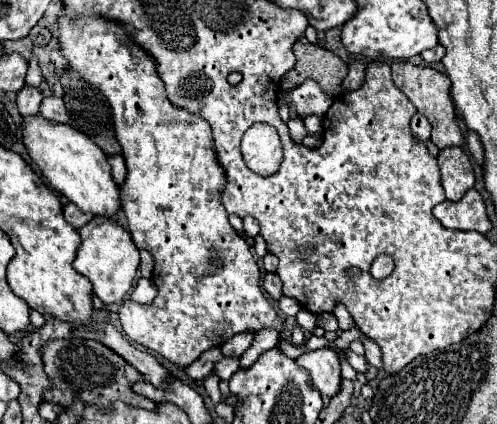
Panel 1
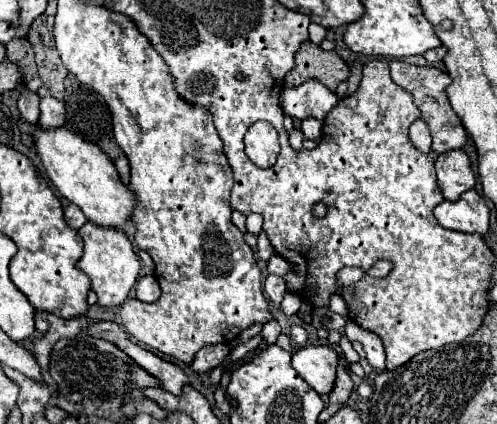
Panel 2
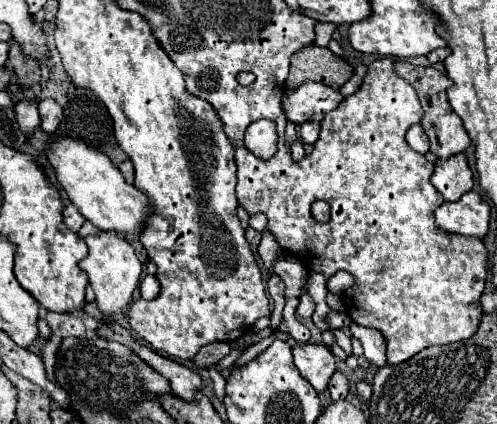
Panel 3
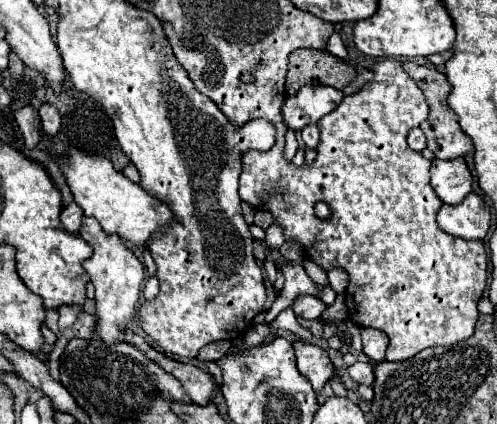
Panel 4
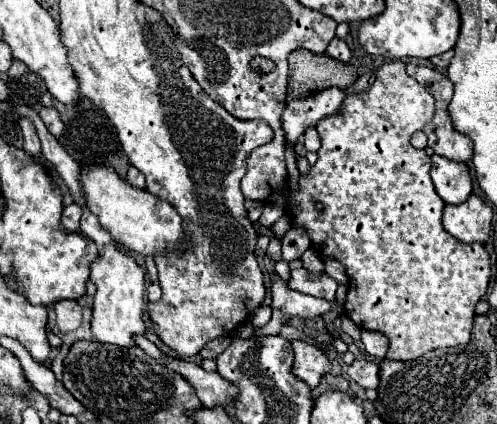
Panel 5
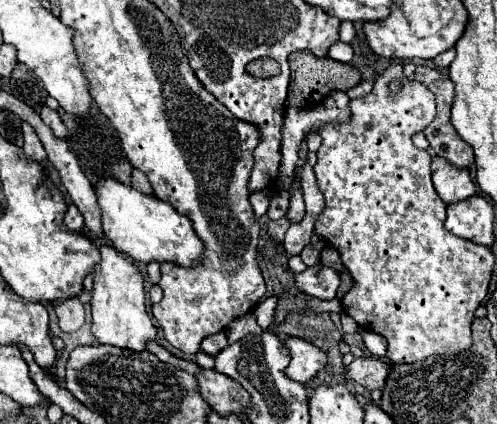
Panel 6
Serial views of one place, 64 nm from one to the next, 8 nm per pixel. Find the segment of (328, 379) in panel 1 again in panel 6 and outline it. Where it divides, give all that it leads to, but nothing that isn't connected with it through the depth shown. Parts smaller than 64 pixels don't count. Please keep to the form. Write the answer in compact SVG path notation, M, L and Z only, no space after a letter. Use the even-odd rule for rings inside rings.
M288 338L286 340L286 346L292 354L292 360L290 360L290 366L286 370L286 376L302 382L302 384L308 384L312 382L312 378L328 366L328 358L326 354L314 346L312 342L304 340L304 338Z

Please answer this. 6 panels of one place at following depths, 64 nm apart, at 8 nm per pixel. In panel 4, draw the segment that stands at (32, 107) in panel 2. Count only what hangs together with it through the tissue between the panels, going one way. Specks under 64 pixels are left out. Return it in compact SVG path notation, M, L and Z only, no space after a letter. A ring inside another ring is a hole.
M30 104L28 106L22 106L22 108L14 110L14 118L18 122L20 132L24 134L26 146L28 148L36 148L38 138L40 138L40 118L38 118L36 108L32 108Z

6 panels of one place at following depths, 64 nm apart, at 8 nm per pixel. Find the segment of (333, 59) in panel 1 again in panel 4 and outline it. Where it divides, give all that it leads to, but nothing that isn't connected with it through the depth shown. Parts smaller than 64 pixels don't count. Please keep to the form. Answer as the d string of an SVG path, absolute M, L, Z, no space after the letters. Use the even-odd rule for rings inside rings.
M296 50L290 54L286 74L286 94L296 94L302 86L322 84L344 88L356 78L356 70L328 50Z

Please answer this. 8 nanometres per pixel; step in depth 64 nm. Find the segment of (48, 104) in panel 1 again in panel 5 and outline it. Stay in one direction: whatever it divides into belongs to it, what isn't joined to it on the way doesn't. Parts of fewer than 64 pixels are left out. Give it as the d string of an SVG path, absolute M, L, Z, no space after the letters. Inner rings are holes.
M50 106L50 108L42 108L38 114L40 114L42 122L46 124L48 132L50 132L52 136L60 138L60 136L62 136L62 132L64 132L64 124L62 124L62 120L60 120L60 116L58 116L56 108L54 108L54 106Z

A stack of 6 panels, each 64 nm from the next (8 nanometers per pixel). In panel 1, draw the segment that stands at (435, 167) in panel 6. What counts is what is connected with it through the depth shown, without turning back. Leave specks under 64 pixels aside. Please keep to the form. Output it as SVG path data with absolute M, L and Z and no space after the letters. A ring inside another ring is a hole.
M450 146L440 150L438 166L442 174L442 186L446 190L446 198L456 202L464 196L466 190L474 186L474 172L470 158L460 146Z

